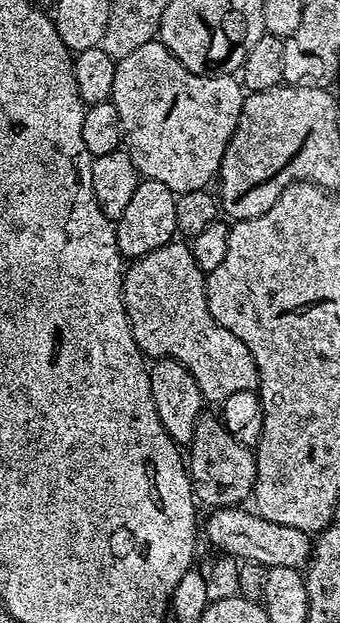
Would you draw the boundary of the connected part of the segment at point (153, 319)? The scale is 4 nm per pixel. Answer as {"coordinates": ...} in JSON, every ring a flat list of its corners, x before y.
{"coordinates":[[172,239,149,255,134,258,123,274,123,302,144,358,171,357,181,363,197,379,204,402,222,403,236,391,258,390,259,372,249,347,209,315,207,279,193,259,190,244]]}

